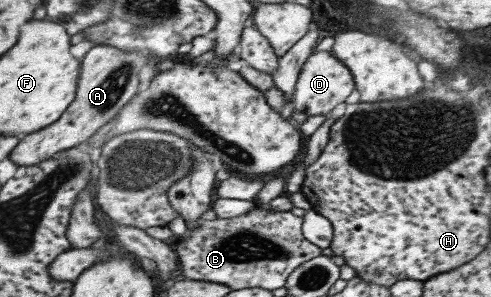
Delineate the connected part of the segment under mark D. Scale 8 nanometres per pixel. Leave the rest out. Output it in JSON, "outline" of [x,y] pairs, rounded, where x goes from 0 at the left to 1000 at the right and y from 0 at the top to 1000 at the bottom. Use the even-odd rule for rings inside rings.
{"outline":[[[637,172],[613,219],[589,343],[597,347],[601,374],[617,377],[625,391],[662,391],[686,350],[701,343],[721,296],[711,232],[690,199],[670,175]]]}

